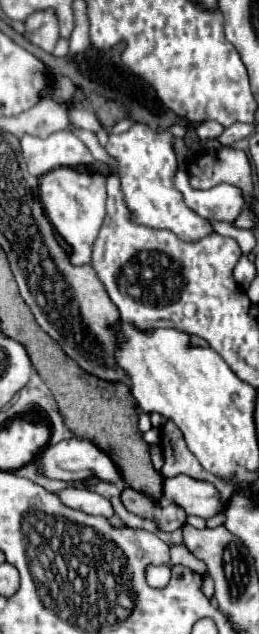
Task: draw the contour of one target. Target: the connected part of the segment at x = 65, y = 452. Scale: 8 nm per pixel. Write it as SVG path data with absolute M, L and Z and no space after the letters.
M66 439L56 445L48 445L38 455L38 473L48 479L60 479L66 483L84 481L88 477L100 477L104 481L118 483L118 471L104 451L98 451L94 443L86 439Z

